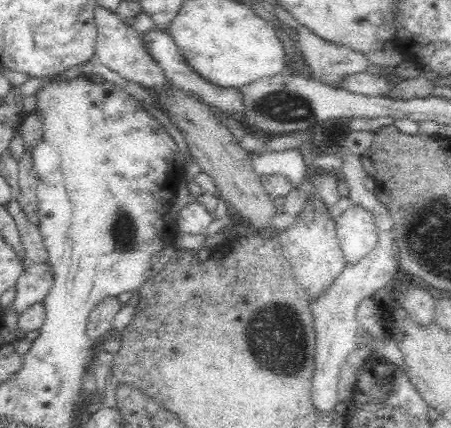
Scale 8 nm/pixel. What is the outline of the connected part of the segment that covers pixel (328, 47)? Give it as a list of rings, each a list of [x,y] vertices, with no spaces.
[[[298,24],[295,29],[299,49],[317,82],[333,88],[341,88],[341,80],[345,76],[359,72],[369,73],[367,66],[370,65],[370,62],[363,53],[348,46],[327,42],[325,38],[321,38],[306,26]]]

